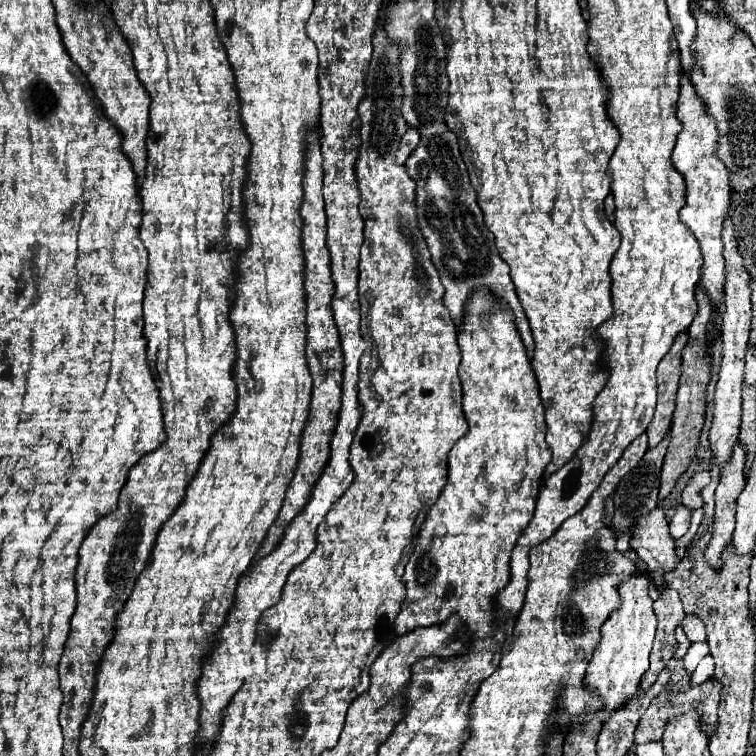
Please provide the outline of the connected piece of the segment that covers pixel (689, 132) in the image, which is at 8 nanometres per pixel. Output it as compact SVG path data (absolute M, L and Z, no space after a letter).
M681 78L681 98L677 102L677 116L683 122L683 130L677 136L677 144L673 150L673 166L683 174L687 184L687 202L681 208L681 222L695 234L701 252L703 252L703 266L701 266L701 278L697 288L703 290L711 304L713 314L707 326L707 346L713 346L719 330L715 326L715 320L719 316L719 302L723 298L723 286L725 286L725 268L723 268L723 242L721 242L721 230L725 216L729 212L731 204L731 186L729 186L729 170L725 164L715 156L717 146L717 130L713 118L707 116L703 102L695 94L695 88Z

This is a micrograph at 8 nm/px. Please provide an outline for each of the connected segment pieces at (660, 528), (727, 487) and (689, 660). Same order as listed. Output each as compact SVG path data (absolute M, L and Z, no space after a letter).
M655 508L649 516L637 518L635 532L631 536L631 548L649 566L653 584L657 588L667 586L665 574L681 562L677 556L675 540L669 534L669 524L661 508Z
M737 444L733 448L733 456L729 464L721 470L721 482L715 490L715 516L711 542L705 550L705 560L713 570L721 570L723 566L723 550L731 544L731 534L735 528L735 500L743 490L743 468L745 468L745 448Z
M697 642L697 644L691 644L689 652L687 652L687 654L685 654L685 658L683 658L685 672L687 672L687 674L695 672L697 664L699 664L699 662L701 662L707 654L709 654L709 646L707 646L707 642Z

